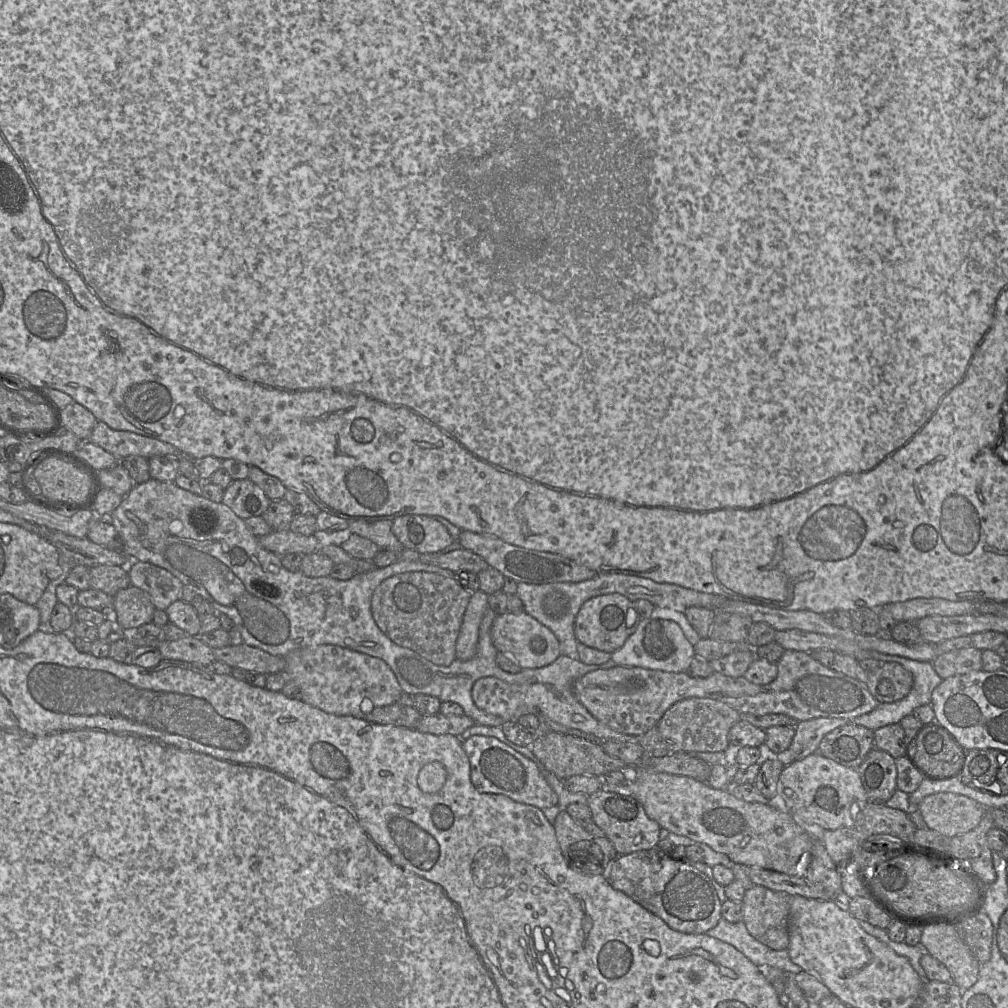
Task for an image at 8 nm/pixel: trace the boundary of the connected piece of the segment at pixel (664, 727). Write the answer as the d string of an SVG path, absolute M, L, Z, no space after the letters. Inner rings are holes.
M691 697L674 703L657 724L663 746L670 752L724 752L728 733L740 720L740 713L729 705L709 698Z

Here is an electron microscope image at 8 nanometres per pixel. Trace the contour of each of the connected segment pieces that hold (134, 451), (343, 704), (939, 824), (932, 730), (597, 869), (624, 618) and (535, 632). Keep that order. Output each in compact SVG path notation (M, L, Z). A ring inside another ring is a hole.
M102 421L96 422L88 441L111 453L117 462L130 455L149 459L157 455L178 457L180 454L170 443L130 431L113 430Z
M326 644L298 649L289 653L285 660L283 673L287 681L293 681L300 687L301 700L330 714L363 718L375 707L397 703L403 694L395 674L383 660L347 648Z
M949 792L929 795L918 805L926 826L949 838L976 828L985 815L985 810L977 801Z
M938 723L920 729L907 747L916 764L930 775L945 776L964 767L960 746Z
M565 809L558 813L553 827L567 864L581 874L602 875L608 863L619 855L606 836L590 834Z
M619 593L590 598L581 606L574 624L576 639L591 648L613 653L619 650L636 631L643 617L635 603Z
M525 611L497 615L491 628L491 640L498 652L511 656L522 669L550 665L562 655L559 641L553 632Z

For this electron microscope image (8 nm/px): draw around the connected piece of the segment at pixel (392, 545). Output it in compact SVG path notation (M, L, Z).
M379 520L374 522L355 521L349 523L348 531L374 542L380 549L392 551L395 554L406 549L392 532L392 521Z

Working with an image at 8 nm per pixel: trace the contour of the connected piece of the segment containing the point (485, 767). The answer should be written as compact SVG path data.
M472 735L462 741L462 747L469 759L471 782L479 792L502 794L539 809L558 805L558 795L542 776L537 765L499 739Z

